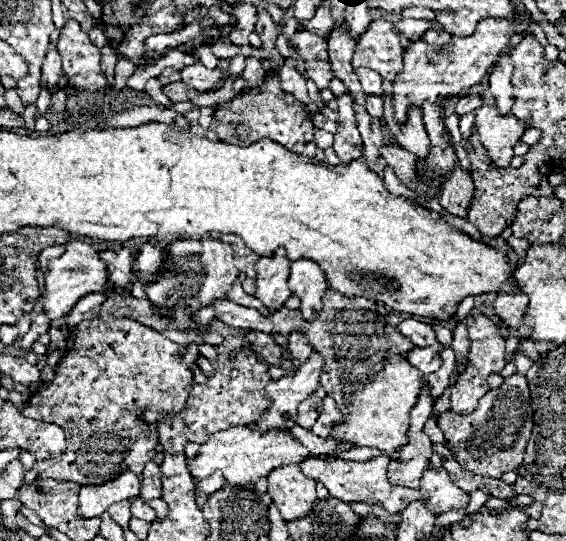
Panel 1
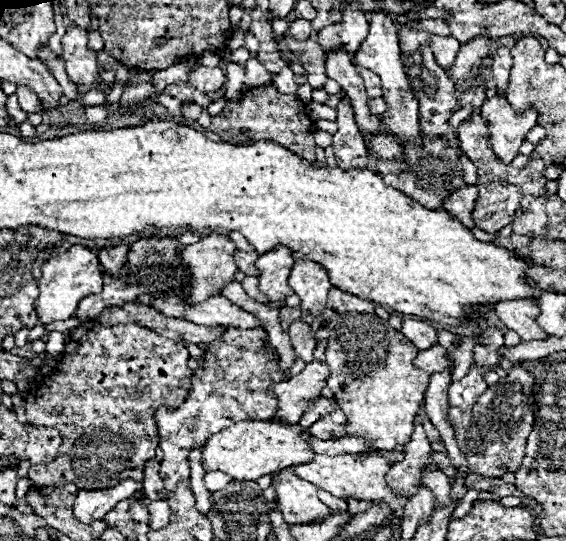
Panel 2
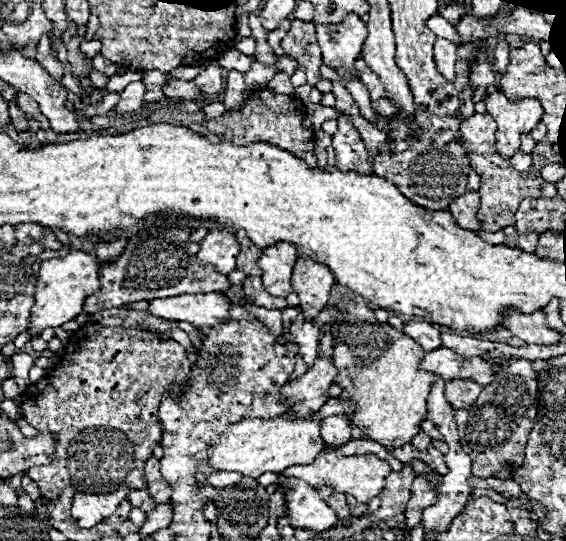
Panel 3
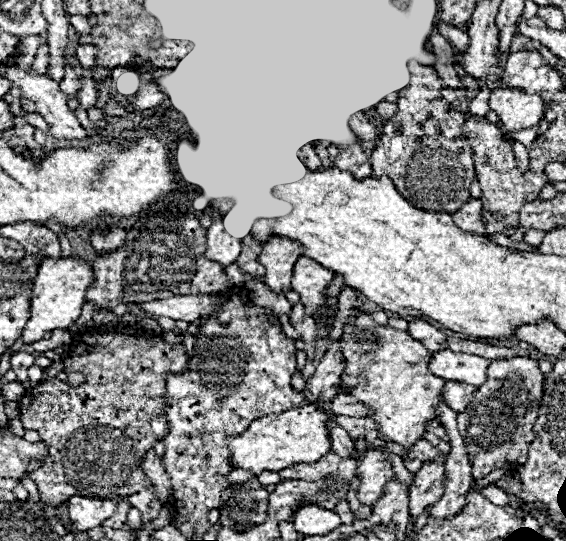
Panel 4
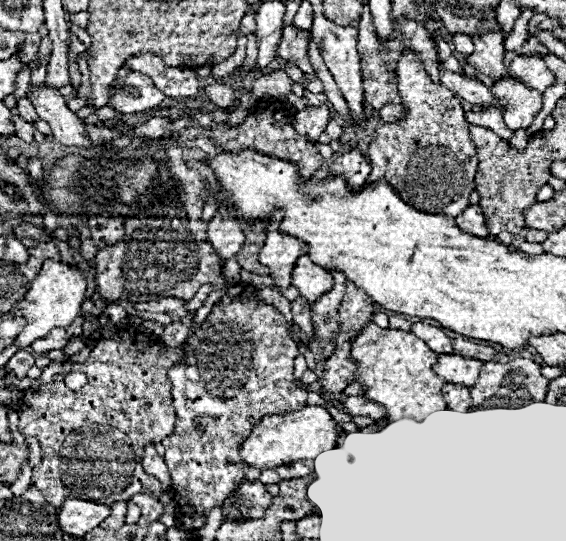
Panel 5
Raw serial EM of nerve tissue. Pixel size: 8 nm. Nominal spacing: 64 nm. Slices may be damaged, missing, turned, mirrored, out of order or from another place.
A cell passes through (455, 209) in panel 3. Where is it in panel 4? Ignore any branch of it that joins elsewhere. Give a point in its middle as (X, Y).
(468, 218)

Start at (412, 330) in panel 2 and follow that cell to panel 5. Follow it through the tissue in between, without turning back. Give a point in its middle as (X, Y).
(438, 342)

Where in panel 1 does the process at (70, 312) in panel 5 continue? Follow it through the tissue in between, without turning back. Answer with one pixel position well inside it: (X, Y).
(80, 271)

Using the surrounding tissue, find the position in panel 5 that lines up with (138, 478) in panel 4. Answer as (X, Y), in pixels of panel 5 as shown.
(138, 478)

